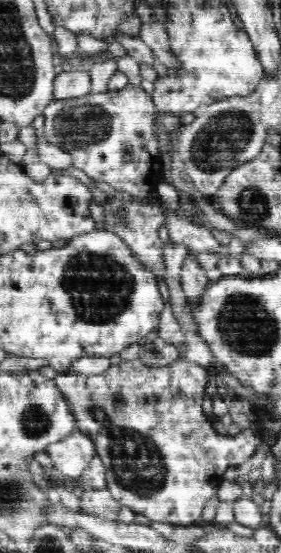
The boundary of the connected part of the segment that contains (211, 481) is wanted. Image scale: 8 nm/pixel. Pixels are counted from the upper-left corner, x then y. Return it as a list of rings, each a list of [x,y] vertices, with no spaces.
[[[180,357],[170,365],[164,367],[150,367],[144,365],[139,358],[135,360],[122,360],[119,364],[112,364],[104,373],[100,375],[80,375],[79,373],[58,373],[53,379],[56,387],[67,398],[70,403],[72,415],[75,416],[77,430],[90,435],[95,443],[97,456],[102,460],[105,467],[105,476],[107,479],[107,488],[110,490],[112,497],[117,499],[122,505],[130,508],[133,512],[141,513],[144,517],[148,517],[149,521],[157,521],[160,523],[171,523],[172,525],[191,525],[191,524],[206,524],[202,519],[202,509],[206,505],[206,501],[210,497],[217,495],[220,482],[223,480],[223,475],[226,469],[230,466],[238,466],[247,462],[254,453],[256,448],[262,443],[262,437],[254,432],[251,428],[243,429],[235,436],[218,435],[214,429],[213,422],[209,417],[202,412],[202,399],[204,399],[206,383],[210,379],[211,370],[202,367],[198,363],[192,363],[184,357]]]

